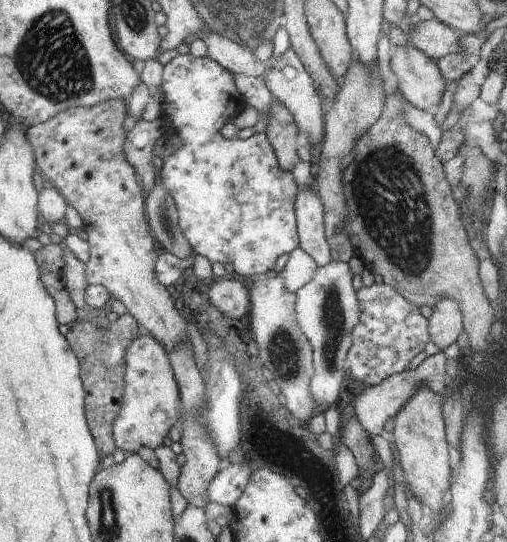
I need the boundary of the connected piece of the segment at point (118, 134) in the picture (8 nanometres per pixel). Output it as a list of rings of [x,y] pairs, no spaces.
[[[121,99],[103,101],[93,107],[75,107],[55,113],[51,119],[27,129],[27,137],[35,151],[37,170],[63,195],[66,203],[79,213],[85,231],[89,233],[87,243],[90,246],[90,257],[85,263],[87,284],[98,284],[107,289],[110,296],[121,301],[128,314],[143,325],[146,333],[155,337],[166,351],[173,351],[179,341],[188,339],[190,335],[187,333],[187,320],[175,308],[174,299],[155,279],[154,265],[160,248],[146,220],[143,185],[138,180],[135,169],[125,159],[123,151],[128,134],[125,131],[128,113],[128,102]]]

